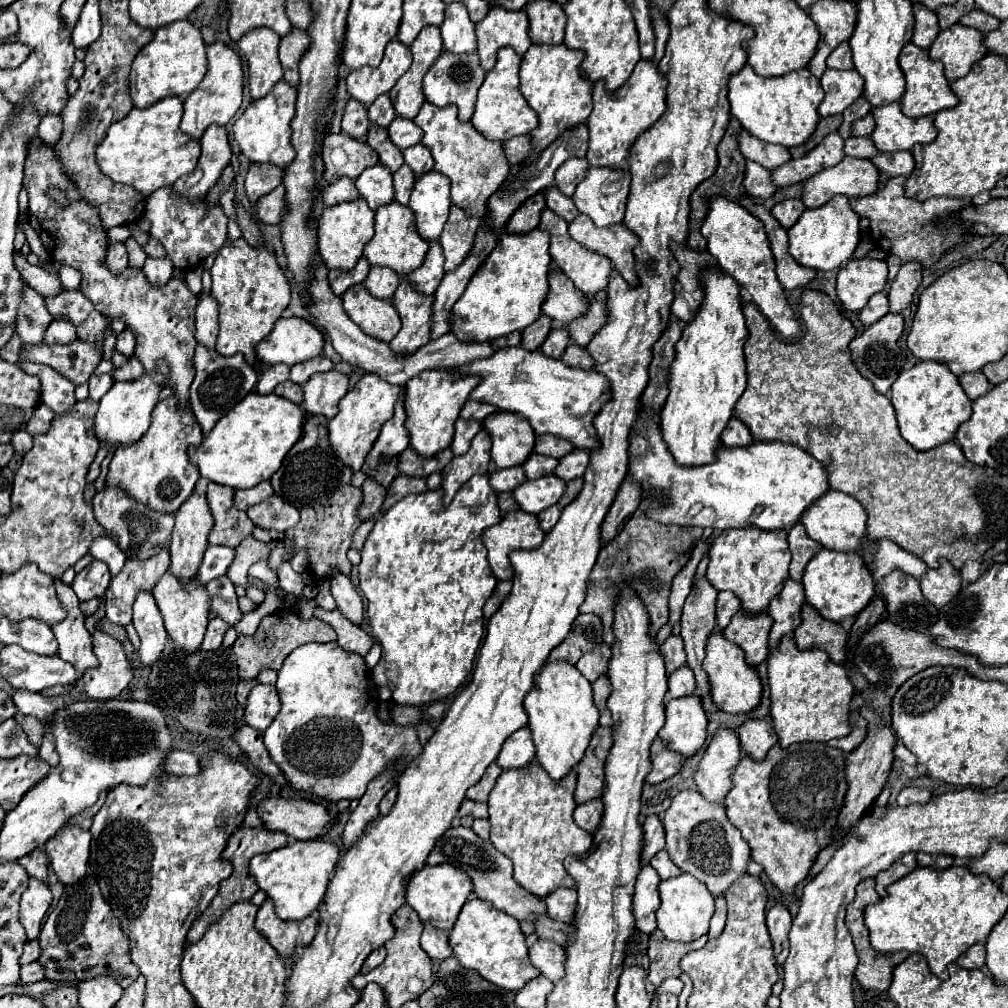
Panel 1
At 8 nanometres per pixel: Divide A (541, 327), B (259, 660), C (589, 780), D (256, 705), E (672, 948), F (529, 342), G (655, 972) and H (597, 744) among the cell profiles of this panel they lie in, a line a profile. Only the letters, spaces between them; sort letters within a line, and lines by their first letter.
A F
B
C H
D
E G

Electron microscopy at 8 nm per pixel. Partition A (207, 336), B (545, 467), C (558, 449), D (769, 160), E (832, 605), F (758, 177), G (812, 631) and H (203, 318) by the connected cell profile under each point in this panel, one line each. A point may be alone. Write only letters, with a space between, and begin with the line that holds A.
A H
B
C
D
E
F
G

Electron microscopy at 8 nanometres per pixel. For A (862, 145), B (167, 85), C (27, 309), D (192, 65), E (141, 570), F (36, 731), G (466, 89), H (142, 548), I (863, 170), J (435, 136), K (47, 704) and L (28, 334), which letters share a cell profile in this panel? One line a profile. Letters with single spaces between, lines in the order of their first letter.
A
B D
C L
E
F
G
H
I
J
K

